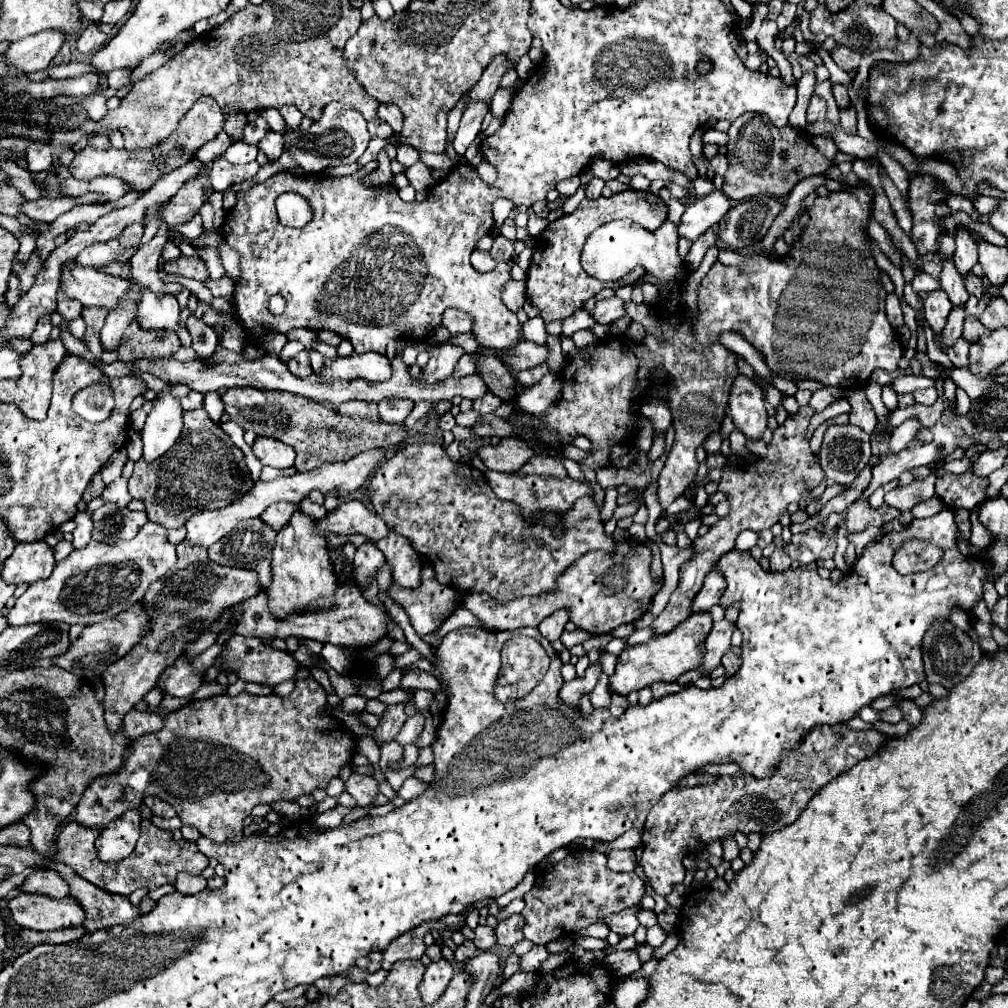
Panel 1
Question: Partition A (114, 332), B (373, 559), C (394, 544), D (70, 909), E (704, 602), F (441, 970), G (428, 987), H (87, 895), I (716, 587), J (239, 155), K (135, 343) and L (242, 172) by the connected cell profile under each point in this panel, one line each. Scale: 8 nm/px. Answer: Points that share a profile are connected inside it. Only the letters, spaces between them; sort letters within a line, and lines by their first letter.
A
B
C
D
E I
F G
H
J
K
L

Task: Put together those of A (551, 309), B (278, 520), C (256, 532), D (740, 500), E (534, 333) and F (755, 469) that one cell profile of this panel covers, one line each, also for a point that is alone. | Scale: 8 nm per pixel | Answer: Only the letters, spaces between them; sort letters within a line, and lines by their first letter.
A
B
C
D F
E

